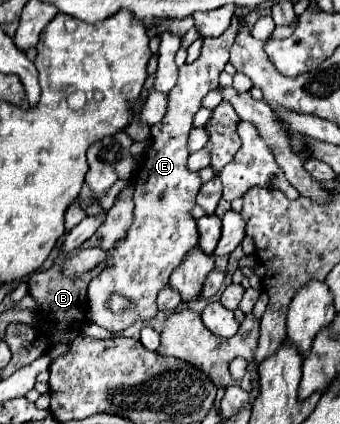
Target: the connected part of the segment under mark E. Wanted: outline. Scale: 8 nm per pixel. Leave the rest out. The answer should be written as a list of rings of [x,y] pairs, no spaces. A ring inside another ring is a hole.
[[[234,16],[231,24],[218,38],[206,38],[200,56],[192,64],[180,66],[180,78],[174,90],[168,94],[166,114],[158,124],[152,126],[152,146],[144,154],[144,162],[136,172],[133,181],[136,204],[134,222],[128,230],[128,236],[118,242],[112,254],[112,266],[106,268],[98,278],[94,278],[88,286],[88,302],[92,322],[112,330],[122,332],[138,320],[150,320],[156,316],[156,296],[166,286],[172,270],[184,260],[184,256],[198,244],[196,220],[192,218],[192,208],[196,204],[196,194],[202,186],[200,174],[190,172],[188,162],[188,134],[194,128],[194,114],[202,106],[202,98],[218,88],[218,76],[228,62],[228,52],[234,38],[240,30],[240,18]],[[112,294],[128,298],[128,310],[122,314],[114,314],[108,310],[108,300]]]

